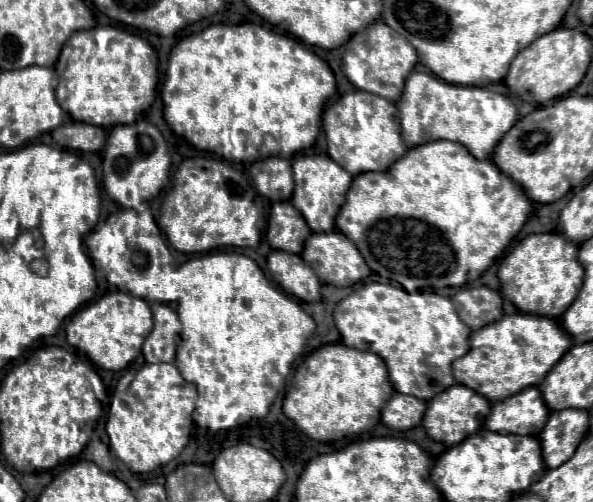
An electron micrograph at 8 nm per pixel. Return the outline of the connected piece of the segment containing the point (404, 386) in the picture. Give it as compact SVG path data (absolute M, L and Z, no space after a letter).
M365 283L360 286L360 288L357 287L356 291L354 290L350 297L346 297L344 301L340 301L340 303L336 305L336 309L334 309L334 323L336 323L336 327L338 327L340 335L342 335L342 343L344 343L344 345L354 347L354 349L368 349L368 351L380 355L380 357L386 361L388 373L390 373L390 381L392 381L392 385L394 385L396 391L400 391L400 393L404 393L404 395L414 395L414 397L418 397L418 399L422 399L422 401L430 401L434 395L438 395L438 393L444 391L446 387L452 387L452 385L454 385L454 377L452 377L452 367L450 367L450 365L452 365L454 359L462 357L462 355L470 349L468 337L470 337L472 331L478 330L470 329L468 325L464 325L464 323L460 321L456 309L454 309L452 297L454 297L454 295L444 297L435 292L414 291L408 293L401 286L382 283Z

